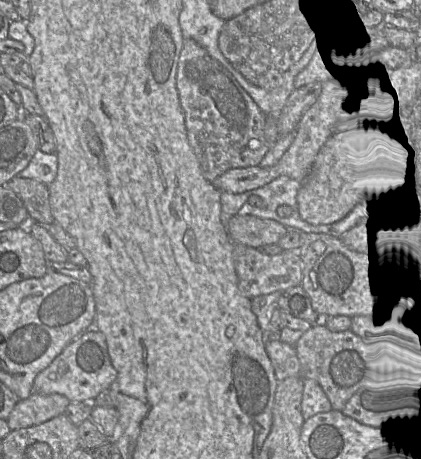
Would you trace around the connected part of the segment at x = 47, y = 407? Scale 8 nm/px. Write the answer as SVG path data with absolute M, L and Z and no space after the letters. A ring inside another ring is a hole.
M32 393L28 398L18 400L6 422L11 431L37 426L63 415L69 404L69 399L60 394Z

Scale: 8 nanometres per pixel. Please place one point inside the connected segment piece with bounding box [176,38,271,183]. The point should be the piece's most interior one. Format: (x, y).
(225, 127)

